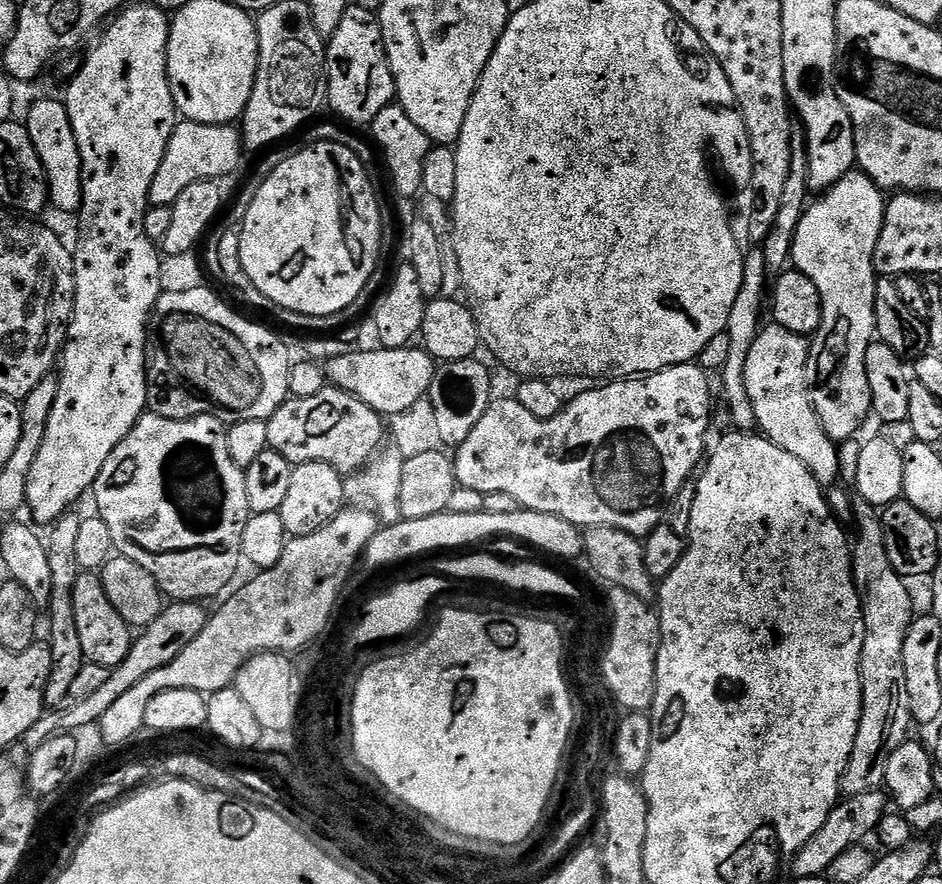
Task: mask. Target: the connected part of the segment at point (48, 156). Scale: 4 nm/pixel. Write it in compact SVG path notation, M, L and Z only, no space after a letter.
M63 99L38 101L28 112L26 127L38 158L44 165L51 207L56 207L60 212L79 213L82 202L82 158Z

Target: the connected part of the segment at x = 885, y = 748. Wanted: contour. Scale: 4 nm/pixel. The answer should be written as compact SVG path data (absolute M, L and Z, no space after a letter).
M857 499L854 504L854 524L860 527L860 533L854 536L851 545L852 577L864 615L864 641L860 659L862 714L858 722L858 736L854 738L854 750L839 784L839 791L845 797L879 789L884 782L886 762L902 743L902 736L899 736L900 707L903 709L906 704L902 646L914 619L912 596L904 585L907 584L905 577L897 574L894 566L890 566L890 558L886 554L881 513L865 500Z

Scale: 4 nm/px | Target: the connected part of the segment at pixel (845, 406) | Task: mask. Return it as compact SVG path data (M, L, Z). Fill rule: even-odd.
M853 170L815 199L805 207L798 222L790 264L818 286L820 295L822 322L811 337L806 358L808 397L818 414L822 430L832 440L843 442L853 439L856 431L872 416L870 382L866 382L866 350L877 339L874 298L878 277L874 266L874 246L878 246L878 234L882 234L886 196L866 173Z

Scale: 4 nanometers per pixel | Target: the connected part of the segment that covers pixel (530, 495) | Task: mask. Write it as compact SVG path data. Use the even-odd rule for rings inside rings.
M699 363L675 364L669 368L663 368L660 372L649 372L648 375L639 378L625 378L601 383L592 386L589 392L580 392L572 401L565 403L554 418L534 418L530 410L525 410L515 399L508 401L493 400L488 405L486 414L482 414L482 420L455 449L454 463L456 465L456 482L459 487L478 490L485 494L497 492L498 494L510 494L510 498L516 500L517 505L529 508L531 512L538 514L554 514L554 518L562 518L566 522L575 524L581 530L597 528L598 526L610 526L618 530L626 530L631 536L637 538L647 537L665 519L664 511L668 503L679 494L688 480L692 471L695 473L701 467L706 456L706 444L704 439L708 436L708 427L712 424L712 388L708 385L709 373L700 367Z

